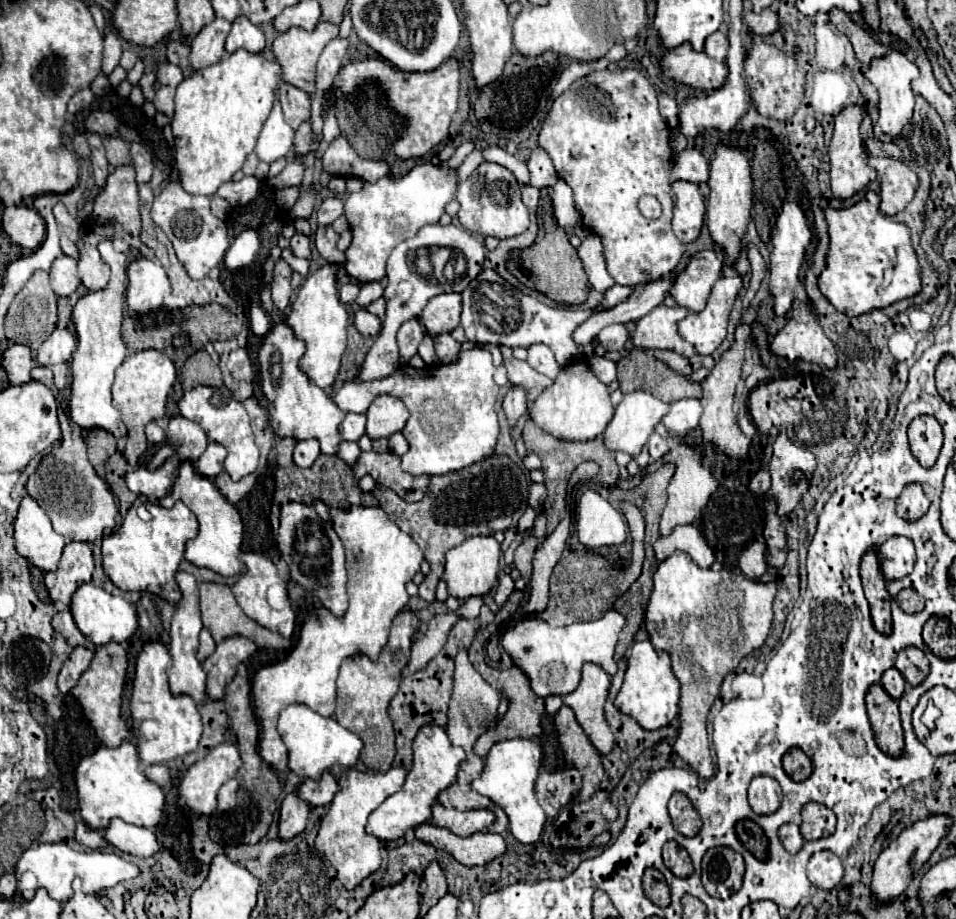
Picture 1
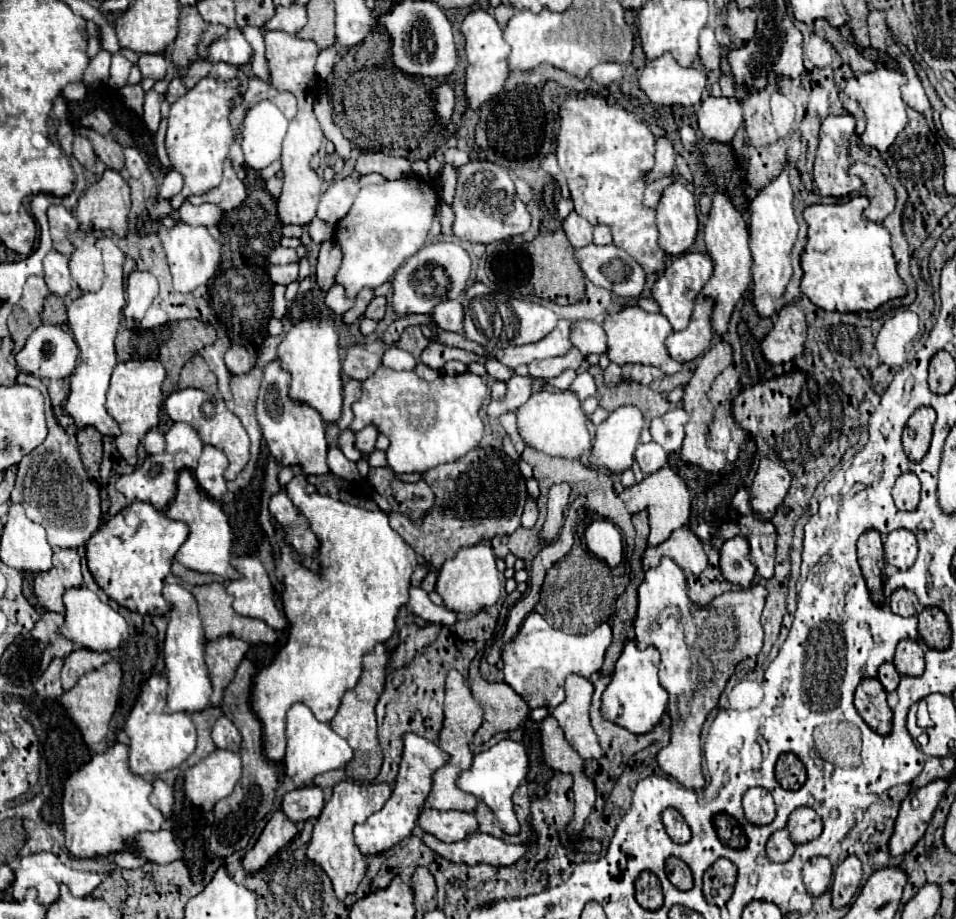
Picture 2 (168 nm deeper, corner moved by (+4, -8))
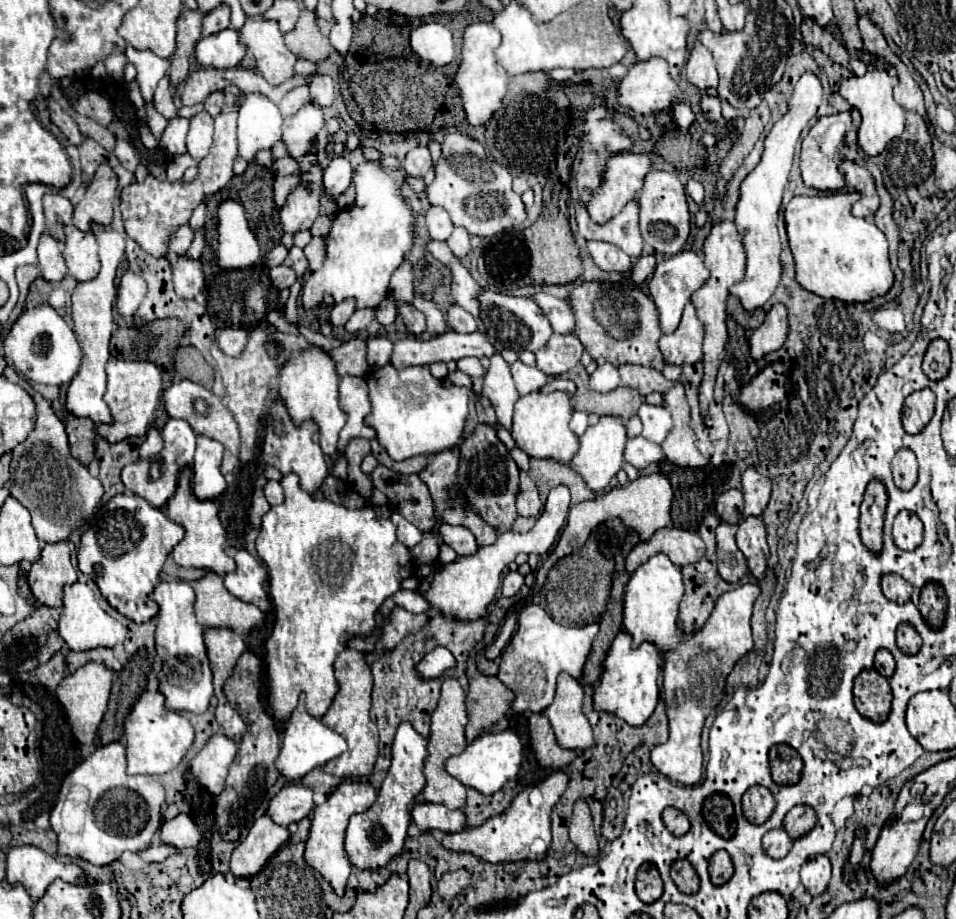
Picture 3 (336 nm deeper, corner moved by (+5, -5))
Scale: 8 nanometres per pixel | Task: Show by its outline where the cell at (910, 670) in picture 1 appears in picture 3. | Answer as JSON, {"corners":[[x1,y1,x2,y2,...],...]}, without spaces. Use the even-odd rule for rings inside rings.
{"corners":[[900,624,896,630,896,644,904,654,918,654,922,638,910,624]]}

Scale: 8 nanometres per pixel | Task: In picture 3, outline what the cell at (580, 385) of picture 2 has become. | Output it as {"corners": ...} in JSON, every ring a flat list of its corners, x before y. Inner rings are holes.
{"corners":[[554,380,554,382,550,382,550,384,546,384,544,388,542,388,542,392,554,392,554,390,564,390,564,392,574,392,576,390,576,384,574,384,574,380]]}

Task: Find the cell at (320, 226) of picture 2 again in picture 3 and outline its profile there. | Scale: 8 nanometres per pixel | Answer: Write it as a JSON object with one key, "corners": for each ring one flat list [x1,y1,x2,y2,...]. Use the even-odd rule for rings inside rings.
{"corners":[[366,160,354,168,356,202,352,208,340,210,334,218,320,214,312,224,312,236,326,236,324,266,314,272,302,286,302,304,306,310,316,308,328,292,336,302,356,298,356,308,376,308,388,296,392,272,404,262,416,238,416,212,406,202,400,186,384,172,378,162]]}

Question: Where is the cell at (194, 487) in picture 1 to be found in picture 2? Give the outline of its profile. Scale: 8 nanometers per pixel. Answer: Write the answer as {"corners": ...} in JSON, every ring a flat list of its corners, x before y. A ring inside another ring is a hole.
{"corners":[[183,469,183,473,179,473,177,495,171,501,171,505,167,507,167,517,175,519,175,521,183,521,189,527,187,541,175,553,175,559,181,565,185,565,187,569,199,571,199,573,219,575,223,579,239,579,239,573,229,563,231,561,231,543,233,543,233,537,231,537,231,527,229,527,227,515,223,513,223,509,211,497,207,497,199,489,199,483,193,477,193,471]]}

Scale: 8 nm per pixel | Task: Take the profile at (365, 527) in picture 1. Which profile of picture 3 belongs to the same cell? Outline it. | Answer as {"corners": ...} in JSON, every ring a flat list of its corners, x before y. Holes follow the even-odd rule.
{"corners":[[288,474,280,480,282,488,284,488,284,496,286,500,280,504,280,506,272,506,264,518,262,518,262,528,260,528,260,534,258,534,258,540,256,540,256,550,258,550,258,556,262,558,262,562,266,564,268,568,268,574,270,574,270,600,272,600,272,606,276,610,276,624,274,624,274,630,272,630,272,636,268,638,266,642,266,700,268,700,268,712,272,714,272,718,276,718,280,724,286,724,286,718,292,714,294,706,296,706,296,700,300,694,306,694,306,707,308,713,314,718,322,718,328,708,332,706,332,700,334,696,338,694,338,680,334,676,334,660,336,656,346,648,346,642,352,640,352,638,358,638,358,636,372,636,374,628,376,628,376,612,378,608,382,606,382,602,390,596,394,596,398,590,400,590,400,584,402,584,402,576,404,576,404,566,406,566,406,576,412,574,412,558,410,558,410,550,398,542,396,538,396,532,398,528,384,516,378,516,378,512,374,508,356,508,356,510,350,510,346,506,340,506,340,504,334,504,330,500,326,500,324,496,314,496,314,494,308,494,300,488,300,478,296,474]]}

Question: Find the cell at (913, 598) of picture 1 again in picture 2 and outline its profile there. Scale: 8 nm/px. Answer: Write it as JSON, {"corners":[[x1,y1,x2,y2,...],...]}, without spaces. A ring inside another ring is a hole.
{"corners":[[905,587,897,589,897,591,891,595,891,599,889,599,889,607,891,607,893,613,903,615,903,617,917,615,919,609,921,609,921,605,919,605,915,593,909,591,909,589,905,589]]}

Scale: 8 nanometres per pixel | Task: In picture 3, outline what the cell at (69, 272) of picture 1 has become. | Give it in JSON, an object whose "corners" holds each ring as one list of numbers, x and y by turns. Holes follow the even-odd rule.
{"corners":[[42,234,38,244,38,268,42,272,42,278,48,282,60,282,68,274,60,242,48,234]]}

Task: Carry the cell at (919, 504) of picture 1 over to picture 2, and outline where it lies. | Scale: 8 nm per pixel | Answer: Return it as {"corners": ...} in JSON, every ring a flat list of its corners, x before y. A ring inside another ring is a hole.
{"corners":[[913,471,897,477,893,485,893,499,899,509,915,509,915,505,919,503,919,479]]}

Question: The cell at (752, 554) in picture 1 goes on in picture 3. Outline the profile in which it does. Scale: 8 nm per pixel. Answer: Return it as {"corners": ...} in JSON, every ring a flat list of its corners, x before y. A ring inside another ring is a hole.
{"corners":[[720,522,716,528,718,540,718,572,726,582,740,582,748,574,748,562,744,554,736,546,738,528,726,522]]}

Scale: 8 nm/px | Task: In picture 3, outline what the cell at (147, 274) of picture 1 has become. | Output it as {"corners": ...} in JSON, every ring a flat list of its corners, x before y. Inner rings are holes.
{"corners":[[126,270,120,288,118,288,118,298,116,298,116,310,122,316,134,316,142,298,146,296,146,280,132,270]]}

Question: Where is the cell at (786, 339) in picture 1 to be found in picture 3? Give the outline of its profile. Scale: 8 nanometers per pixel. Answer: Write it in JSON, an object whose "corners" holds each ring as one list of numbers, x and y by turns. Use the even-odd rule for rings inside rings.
{"corners":[[774,304,760,328,756,328,750,336,750,352,754,360,760,360,762,356,776,352,784,346,788,338,788,310,782,304]]}

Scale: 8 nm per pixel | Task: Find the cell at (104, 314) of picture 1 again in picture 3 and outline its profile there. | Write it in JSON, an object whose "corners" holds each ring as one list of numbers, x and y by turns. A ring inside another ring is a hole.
{"corners":[[94,224,92,234,100,246,100,274,90,282,80,282,72,292,72,320,74,320,74,334,84,350,80,372,72,378,66,397,66,409,74,416,86,416,96,424,110,424,112,414,102,400,106,392,106,362,110,358,110,336,114,328,114,304,116,304,116,268,124,256,124,238,114,232,106,230,104,226]]}

